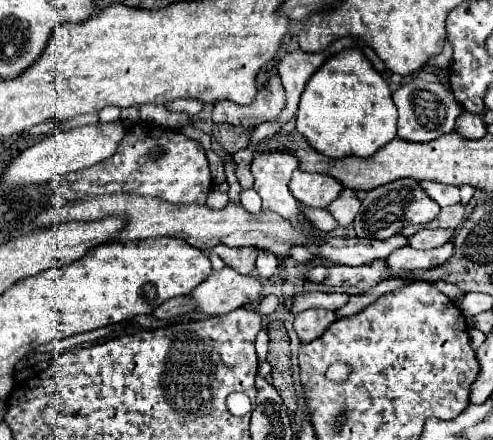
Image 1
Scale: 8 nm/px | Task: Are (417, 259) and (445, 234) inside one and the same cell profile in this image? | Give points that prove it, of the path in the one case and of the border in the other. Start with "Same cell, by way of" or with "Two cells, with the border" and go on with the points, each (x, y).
Two cells, with the border (410, 246), (412, 248), (427, 250), (432, 248), (439, 248), (440, 246), (444, 246), (444, 244), (453, 241)

